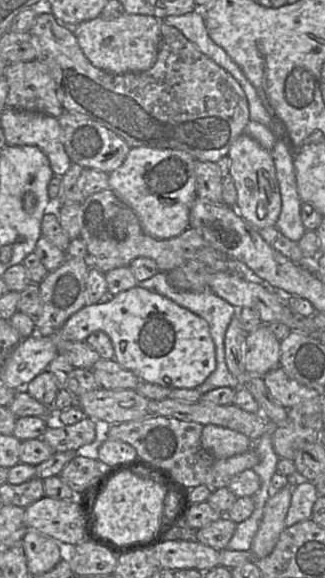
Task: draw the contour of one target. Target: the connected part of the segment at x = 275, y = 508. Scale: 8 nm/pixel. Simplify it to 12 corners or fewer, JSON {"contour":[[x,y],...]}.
{"contour":[[294,483],[269,497],[252,541],[255,560],[271,554],[282,531]]}

